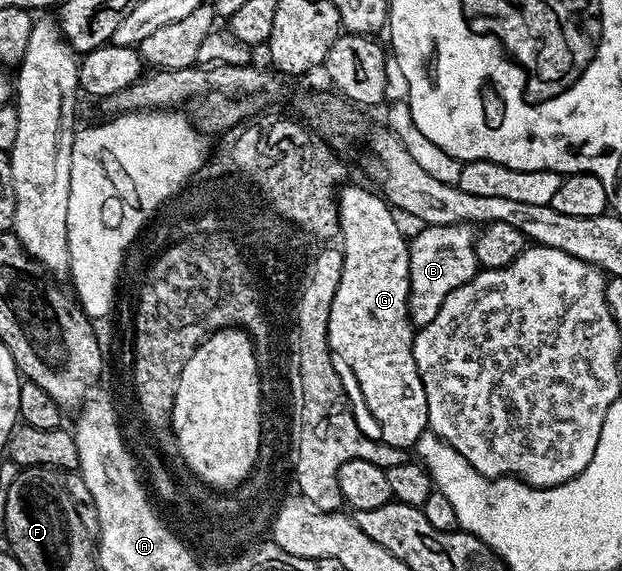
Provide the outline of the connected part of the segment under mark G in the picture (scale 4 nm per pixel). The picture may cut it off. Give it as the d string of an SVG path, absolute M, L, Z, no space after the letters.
M349 183L337 197L343 269L334 302L331 303L329 347L332 356L353 372L357 389L365 400L365 409L377 424L379 441L409 451L416 446L419 438L426 436L429 429L427 391L423 391L423 379L419 375L419 367L415 367L413 354L415 325L409 322L409 241L389 202L384 196L374 193L361 185Z

